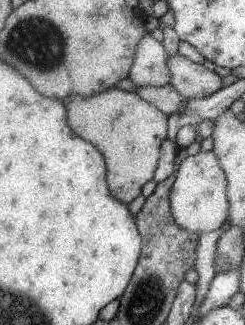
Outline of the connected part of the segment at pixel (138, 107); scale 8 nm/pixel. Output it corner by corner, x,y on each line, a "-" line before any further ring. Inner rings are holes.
111,88
94,96
71,95
66,97
69,120
76,134
94,143
107,158
109,184
112,194
130,204
146,182
153,180
159,165
163,142
167,140
168,117
159,107
140,98
135,92

